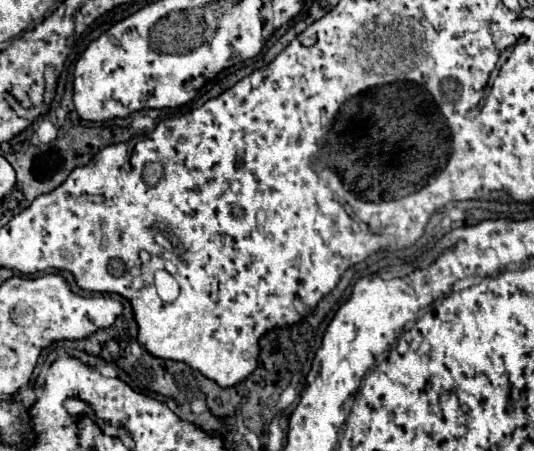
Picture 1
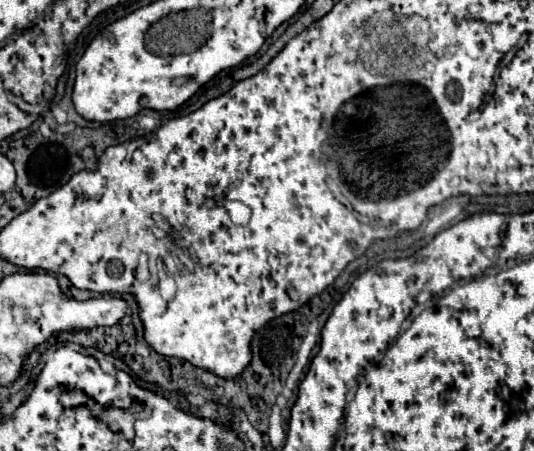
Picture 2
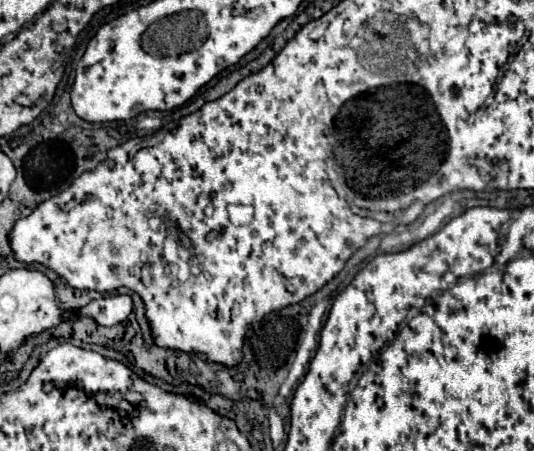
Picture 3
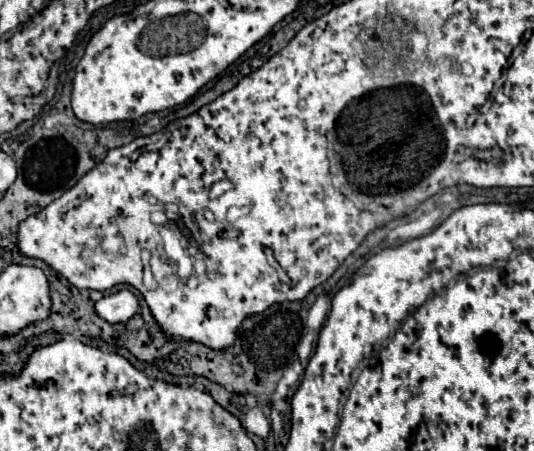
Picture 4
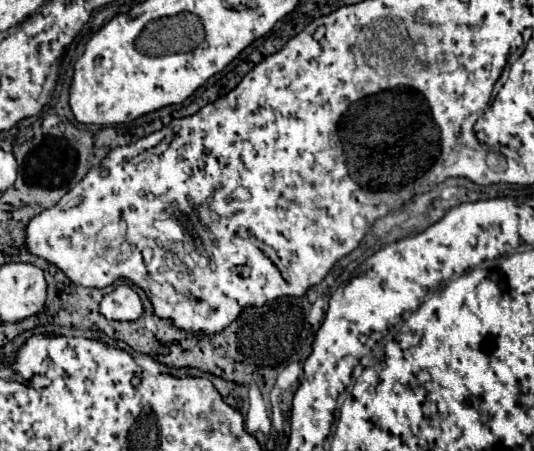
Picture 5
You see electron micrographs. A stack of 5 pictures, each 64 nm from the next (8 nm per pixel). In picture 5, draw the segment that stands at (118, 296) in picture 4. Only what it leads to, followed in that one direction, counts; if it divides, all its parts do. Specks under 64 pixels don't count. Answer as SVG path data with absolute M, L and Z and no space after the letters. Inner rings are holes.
M122 284L102 298L100 314L108 320L136 320L142 316L140 296L130 286Z

